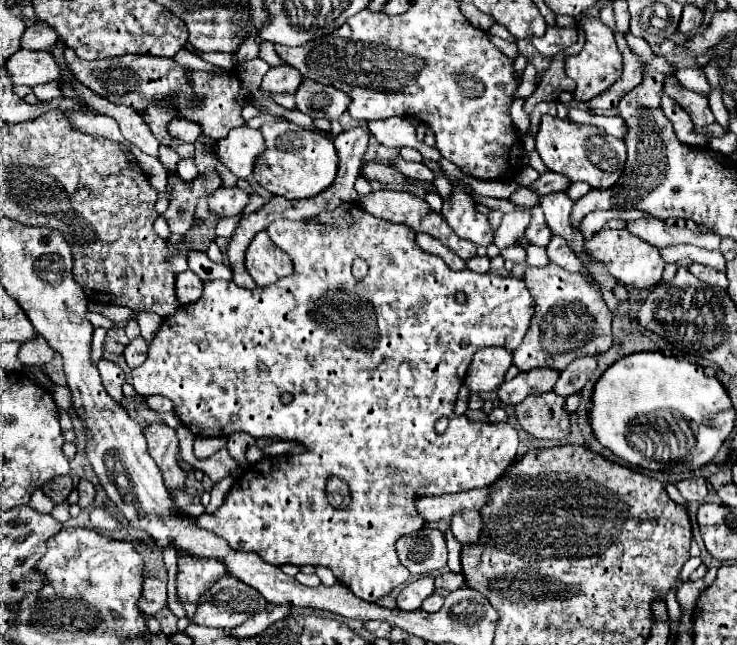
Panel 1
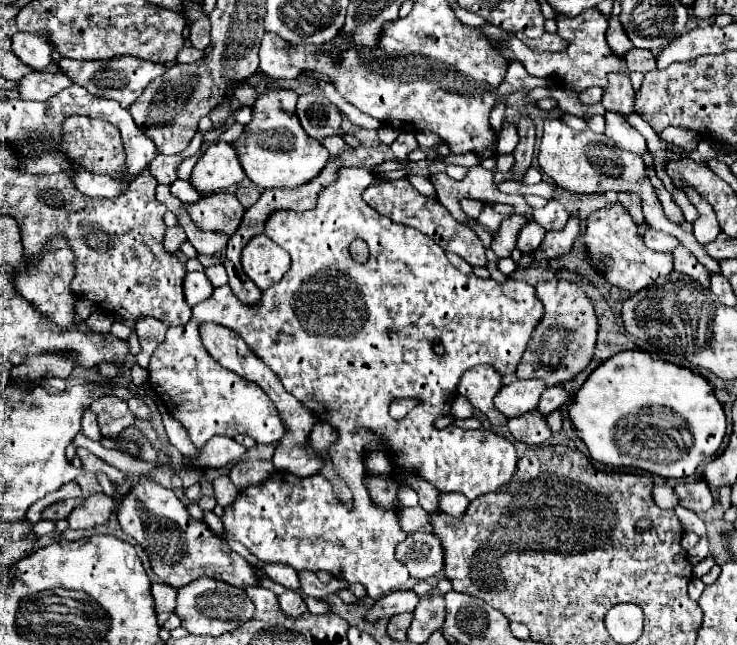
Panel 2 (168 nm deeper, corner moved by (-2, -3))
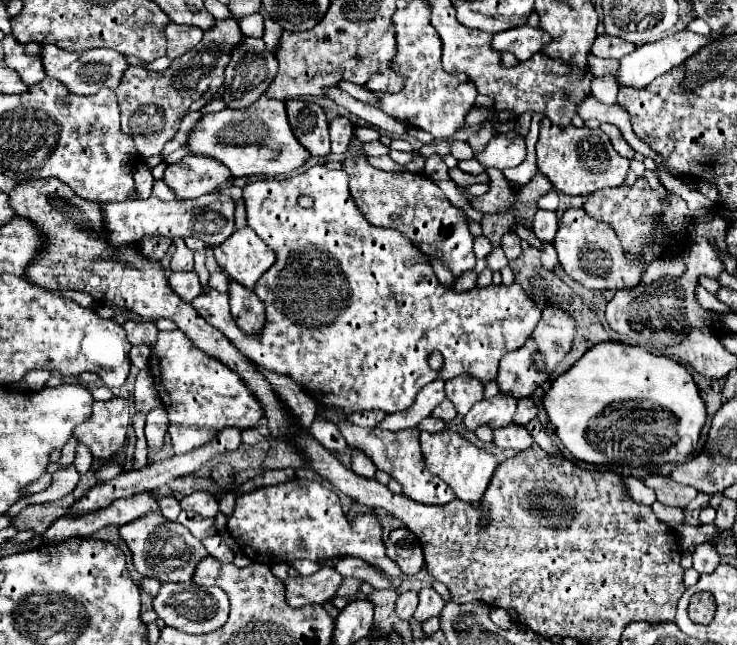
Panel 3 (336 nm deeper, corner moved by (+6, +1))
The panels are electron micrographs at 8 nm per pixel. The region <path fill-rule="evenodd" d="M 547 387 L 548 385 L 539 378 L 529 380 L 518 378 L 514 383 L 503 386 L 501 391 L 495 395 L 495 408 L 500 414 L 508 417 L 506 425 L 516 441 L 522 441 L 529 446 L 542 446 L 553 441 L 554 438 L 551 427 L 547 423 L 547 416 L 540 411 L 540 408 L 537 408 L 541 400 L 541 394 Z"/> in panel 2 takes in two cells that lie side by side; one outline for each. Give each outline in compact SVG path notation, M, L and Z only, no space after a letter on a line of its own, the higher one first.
M518 378L514 383L503 386L495 395L495 408L508 418L522 415L537 408L541 394L547 387L548 385L539 378L529 380Z
M540 408L508 418L506 425L516 441L522 441L529 446L546 445L554 439L551 427L547 423L547 416L540 411Z

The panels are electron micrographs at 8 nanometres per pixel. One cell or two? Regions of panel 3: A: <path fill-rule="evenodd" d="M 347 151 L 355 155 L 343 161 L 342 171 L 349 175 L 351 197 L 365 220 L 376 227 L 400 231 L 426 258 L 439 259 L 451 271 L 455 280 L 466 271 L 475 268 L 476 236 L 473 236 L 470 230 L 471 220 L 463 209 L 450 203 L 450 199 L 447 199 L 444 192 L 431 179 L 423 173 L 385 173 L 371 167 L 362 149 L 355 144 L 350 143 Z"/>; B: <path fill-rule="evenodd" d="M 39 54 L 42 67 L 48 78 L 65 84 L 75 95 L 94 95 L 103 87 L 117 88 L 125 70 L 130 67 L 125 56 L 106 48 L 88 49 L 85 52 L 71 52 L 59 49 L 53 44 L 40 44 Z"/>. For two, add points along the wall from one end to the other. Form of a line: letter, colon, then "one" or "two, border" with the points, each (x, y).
A: one
B: one

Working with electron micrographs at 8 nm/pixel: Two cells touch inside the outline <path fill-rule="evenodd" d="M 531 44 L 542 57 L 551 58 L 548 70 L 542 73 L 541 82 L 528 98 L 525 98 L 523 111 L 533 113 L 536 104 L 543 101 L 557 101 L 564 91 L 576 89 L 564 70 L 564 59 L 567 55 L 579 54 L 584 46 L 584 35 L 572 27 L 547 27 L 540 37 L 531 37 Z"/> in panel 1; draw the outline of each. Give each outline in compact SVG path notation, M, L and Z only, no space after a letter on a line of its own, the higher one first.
M547 27L546 32L540 37L531 37L530 41L542 57L555 57L566 48L576 44L579 32L572 27Z
M579 32L576 44L573 44L562 53L557 53L555 57L552 57L551 66L541 74L541 82L536 86L536 90L528 98L525 98L523 111L531 115L536 104L543 101L557 101L562 92L572 92L576 89L575 81L572 81L571 78L565 74L564 59L567 55L579 54L583 46L584 35Z

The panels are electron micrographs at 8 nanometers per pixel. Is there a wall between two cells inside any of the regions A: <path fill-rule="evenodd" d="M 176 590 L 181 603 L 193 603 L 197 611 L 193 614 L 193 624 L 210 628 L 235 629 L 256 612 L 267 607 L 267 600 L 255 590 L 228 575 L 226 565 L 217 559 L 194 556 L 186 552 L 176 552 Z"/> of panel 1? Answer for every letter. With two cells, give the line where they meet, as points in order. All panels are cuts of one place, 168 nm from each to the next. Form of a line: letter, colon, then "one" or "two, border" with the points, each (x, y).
A: two, border (227, 575), (221, 575), (198, 598), (196, 605)

